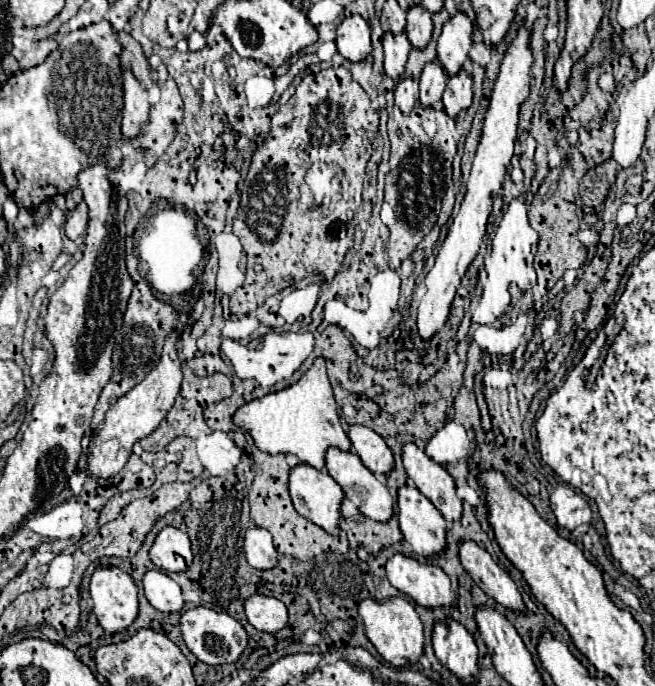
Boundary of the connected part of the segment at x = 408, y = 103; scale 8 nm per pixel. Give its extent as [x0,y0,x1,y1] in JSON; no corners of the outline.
[395,78,419,114]

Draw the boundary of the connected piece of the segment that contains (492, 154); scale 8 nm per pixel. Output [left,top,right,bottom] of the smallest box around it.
[417,26,533,340]

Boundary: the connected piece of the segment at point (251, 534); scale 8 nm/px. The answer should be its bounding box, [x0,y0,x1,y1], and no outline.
[245,528,277,570]

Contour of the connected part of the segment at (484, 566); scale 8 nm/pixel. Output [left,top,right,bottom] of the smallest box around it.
[459,542,525,612]

